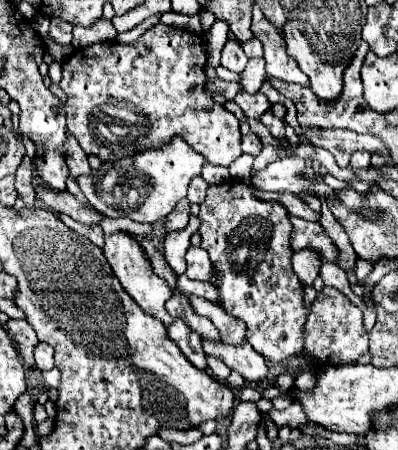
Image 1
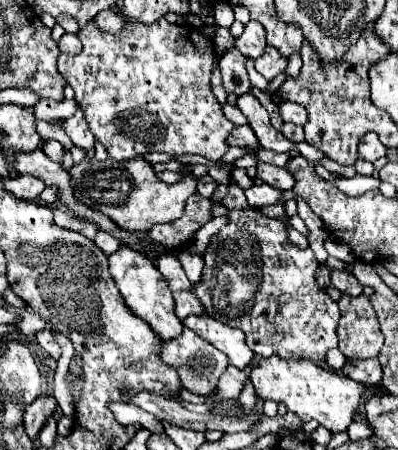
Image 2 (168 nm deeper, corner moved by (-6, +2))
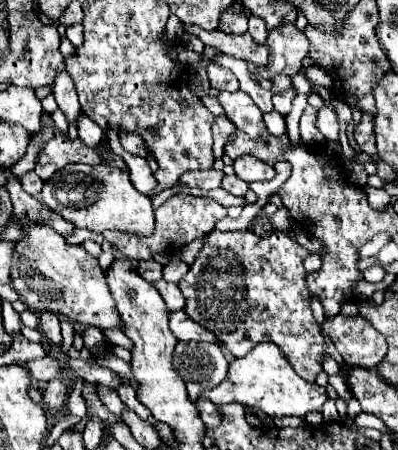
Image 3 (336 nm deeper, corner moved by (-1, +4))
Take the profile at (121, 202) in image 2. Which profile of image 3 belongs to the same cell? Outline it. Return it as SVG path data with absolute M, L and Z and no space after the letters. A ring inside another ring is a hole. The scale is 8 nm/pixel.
M69 164L61 168L61 172L55 172L49 180L45 180L41 200L49 210L63 216L73 226L89 228L97 234L105 230L119 230L151 236L155 224L151 200L133 188L129 172L121 172L121 168L105 168L105 164Z

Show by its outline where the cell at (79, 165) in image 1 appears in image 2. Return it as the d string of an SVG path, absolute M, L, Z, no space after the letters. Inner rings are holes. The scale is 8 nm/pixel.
M82 110L64 120L64 130L70 136L70 140L86 152L86 158L94 158L94 136L90 134L86 120L82 118Z

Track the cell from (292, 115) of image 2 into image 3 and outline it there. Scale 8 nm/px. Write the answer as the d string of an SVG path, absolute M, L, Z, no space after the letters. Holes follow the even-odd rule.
M329 104L319 110L317 128L325 136L327 142L339 142L339 122L337 122L337 114L333 112L333 108Z

